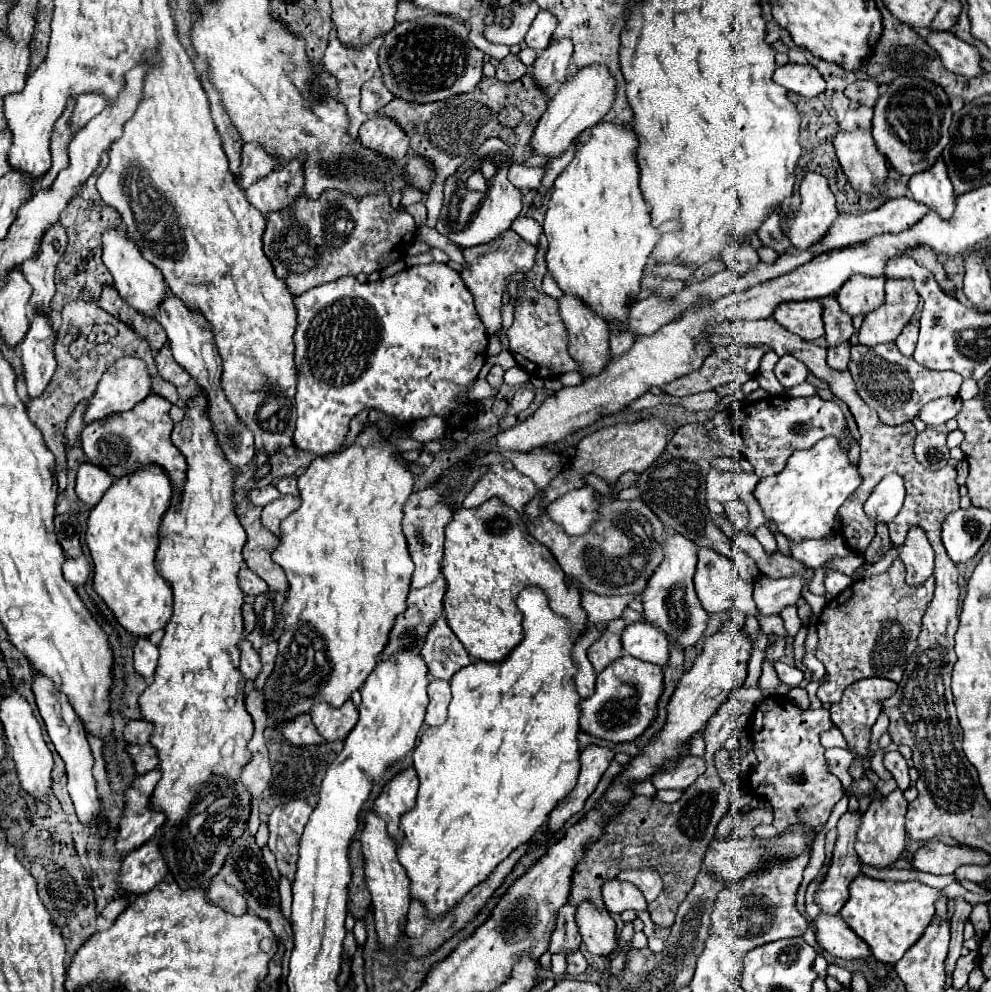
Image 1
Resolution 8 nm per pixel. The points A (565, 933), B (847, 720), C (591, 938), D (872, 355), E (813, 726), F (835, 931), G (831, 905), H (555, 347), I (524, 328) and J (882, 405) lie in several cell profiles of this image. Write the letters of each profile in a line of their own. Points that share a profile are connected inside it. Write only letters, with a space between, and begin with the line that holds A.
A
B
C
D J
E
F
G
H I

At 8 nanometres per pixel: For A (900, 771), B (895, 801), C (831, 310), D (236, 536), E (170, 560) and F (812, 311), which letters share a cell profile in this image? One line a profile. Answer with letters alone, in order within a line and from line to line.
A
B
C
D E
F

